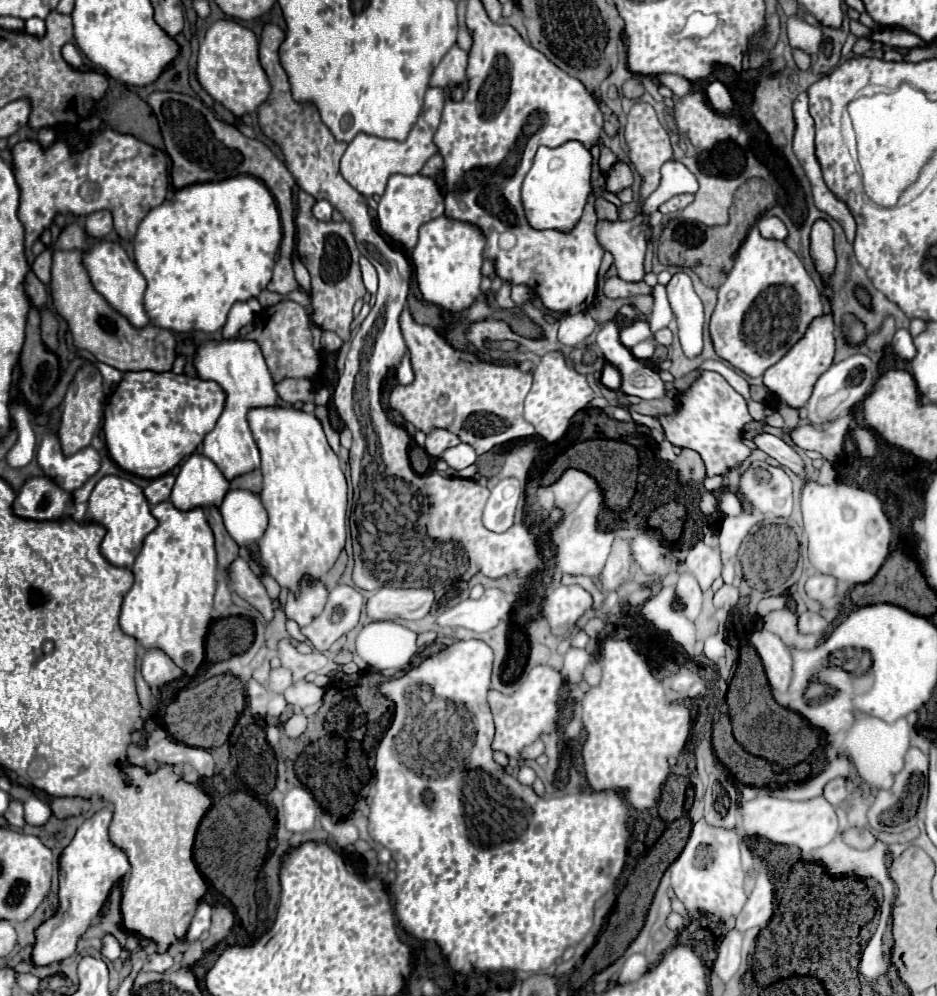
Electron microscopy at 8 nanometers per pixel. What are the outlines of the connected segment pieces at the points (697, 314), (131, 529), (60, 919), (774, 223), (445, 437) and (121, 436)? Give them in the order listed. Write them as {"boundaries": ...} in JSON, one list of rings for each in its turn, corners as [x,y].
{"boundaries":[[[[676,272],[666,284],[670,306],[678,320],[678,336],[682,350],[688,358],[702,352],[702,326],[704,306],[692,288],[692,280],[686,272]]],[[[104,476],[90,494],[86,520],[102,524],[106,528],[106,536],[102,540],[102,554],[114,566],[132,568],[138,552],[142,550],[144,538],[156,528],[156,518],[150,514],[150,504],[140,486],[132,484],[120,476]]],[[[102,808],[92,818],[88,818],[64,848],[60,856],[60,876],[58,876],[58,910],[36,928],[36,942],[32,946],[30,962],[34,966],[48,966],[62,962],[76,952],[76,944],[92,920],[102,910],[116,882],[124,880],[130,872],[128,858],[118,850],[108,838],[108,826],[112,820],[112,810]]],[[[764,216],[758,220],[758,230],[764,238],[778,238],[778,240],[784,240],[788,230],[786,226],[782,224],[782,220],[764,220]]],[[[434,430],[434,432],[430,432],[428,436],[426,436],[426,444],[424,444],[424,448],[426,448],[426,452],[432,456],[432,458],[442,458],[442,452],[446,450],[446,448],[452,448],[454,444],[460,444],[460,440],[458,440],[458,436],[454,436],[452,432],[448,432],[448,430]]],[[[124,372],[122,382],[116,390],[106,398],[104,404],[104,438],[112,460],[126,472],[154,480],[172,472],[186,456],[194,454],[196,448],[202,444],[206,432],[214,430],[222,408],[226,406],[226,392],[218,388],[214,380],[202,380],[198,376],[174,374],[170,372]]]]}

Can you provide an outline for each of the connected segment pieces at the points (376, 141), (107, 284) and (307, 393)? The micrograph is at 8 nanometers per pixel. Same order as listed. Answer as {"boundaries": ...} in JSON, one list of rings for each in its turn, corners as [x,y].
{"boundaries":[[[[428,88],[426,98],[424,98],[424,110],[422,110],[416,126],[412,128],[410,136],[404,142],[386,140],[386,138],[378,138],[378,136],[370,136],[370,134],[358,134],[348,144],[348,148],[340,160],[340,174],[344,176],[344,180],[352,188],[356,188],[362,196],[380,196],[392,174],[418,174],[420,168],[426,164],[426,160],[438,152],[432,138],[440,124],[444,98],[446,98],[444,88]]],[[[98,242],[98,244],[94,244],[84,254],[84,266],[90,274],[90,280],[96,288],[96,292],[100,292],[114,310],[118,310],[122,316],[126,316],[130,320],[130,324],[134,324],[136,328],[144,328],[144,326],[150,324],[150,316],[146,316],[146,310],[144,310],[146,280],[138,272],[136,264],[128,258],[128,254],[124,252],[124,248],[118,242]]],[[[282,380],[276,384],[276,392],[286,404],[306,404],[314,400],[314,390],[310,380]]]]}

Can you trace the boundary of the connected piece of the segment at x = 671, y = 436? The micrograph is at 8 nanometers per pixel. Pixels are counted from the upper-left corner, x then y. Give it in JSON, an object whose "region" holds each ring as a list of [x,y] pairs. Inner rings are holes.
{"region":[[[702,372],[692,386],[682,392],[676,400],[676,412],[668,416],[658,416],[664,436],[672,446],[690,448],[700,454],[706,476],[722,476],[728,484],[730,472],[738,472],[742,462],[752,454],[752,450],[742,442],[742,434],[748,422],[752,422],[746,400],[716,372]]]}

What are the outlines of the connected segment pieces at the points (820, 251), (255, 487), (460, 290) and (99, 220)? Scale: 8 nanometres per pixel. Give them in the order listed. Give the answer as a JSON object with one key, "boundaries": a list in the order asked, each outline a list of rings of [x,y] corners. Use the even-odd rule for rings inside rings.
{"boundaries":[[[[818,220],[812,228],[812,258],[816,262],[816,270],[822,274],[822,278],[826,280],[836,264],[836,256],[834,256],[834,232],[830,228],[828,222]]],[[[254,470],[250,474],[234,478],[230,482],[230,488],[244,488],[244,490],[250,490],[250,492],[258,494],[262,490],[262,474],[260,474],[260,470]]],[[[440,216],[422,224],[418,244],[412,252],[416,268],[416,282],[426,302],[440,306],[446,312],[464,312],[480,296],[480,268],[484,261],[486,238],[482,232],[466,222]]],[[[108,210],[92,212],[90,216],[86,216],[86,234],[88,236],[102,240],[110,232],[112,232],[112,214]]]]}

